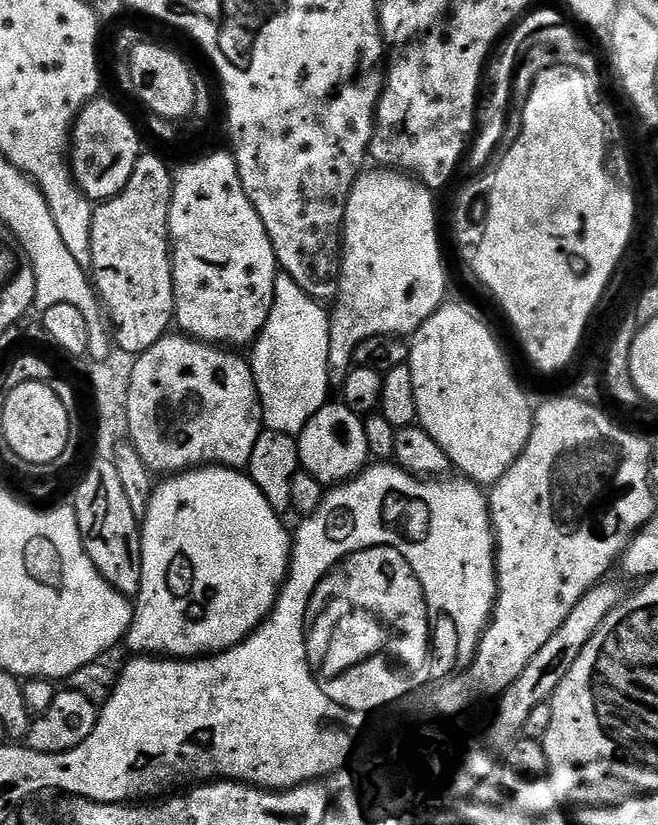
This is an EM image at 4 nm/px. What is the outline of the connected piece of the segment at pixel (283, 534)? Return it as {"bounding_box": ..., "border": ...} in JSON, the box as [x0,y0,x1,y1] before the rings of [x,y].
{"bounding_box":[126,466,293,658],"border":[[[201,466],[191,470],[185,470],[179,474],[169,475],[155,485],[152,489],[150,506],[142,517],[140,529],[140,545],[142,546],[142,582],[140,593],[134,598],[134,611],[132,624],[128,627],[126,645],[132,654],[151,654],[157,658],[199,658],[202,656],[215,656],[218,652],[225,652],[240,644],[254,629],[272,612],[276,600],[280,596],[280,589],[288,578],[288,568],[292,565],[293,537],[284,529],[281,513],[276,512],[266,502],[262,490],[252,477],[243,471],[223,466]]]}

